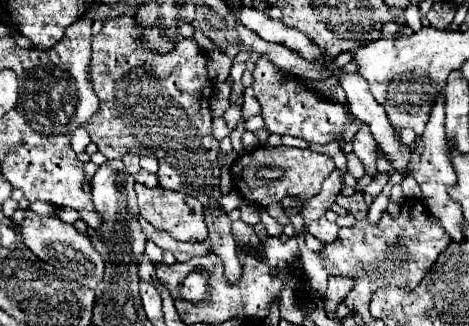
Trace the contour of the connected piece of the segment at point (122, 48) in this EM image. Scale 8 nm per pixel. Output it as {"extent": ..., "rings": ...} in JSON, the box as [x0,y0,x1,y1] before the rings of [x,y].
{"extent":[84,16,242,282],"rings":[[[120,16],[106,20],[102,30],[92,36],[90,80],[100,98],[98,112],[84,124],[90,140],[108,160],[126,154],[156,158],[160,164],[158,184],[162,188],[190,194],[202,202],[212,250],[222,256],[226,278],[238,282],[242,268],[236,258],[236,240],[230,232],[232,220],[218,208],[218,200],[222,198],[218,166],[220,142],[212,136],[208,100],[214,86],[206,74],[206,54],[194,38],[184,36],[178,36],[176,48],[166,56],[146,52],[146,48],[140,46],[140,26],[132,16]]]}

